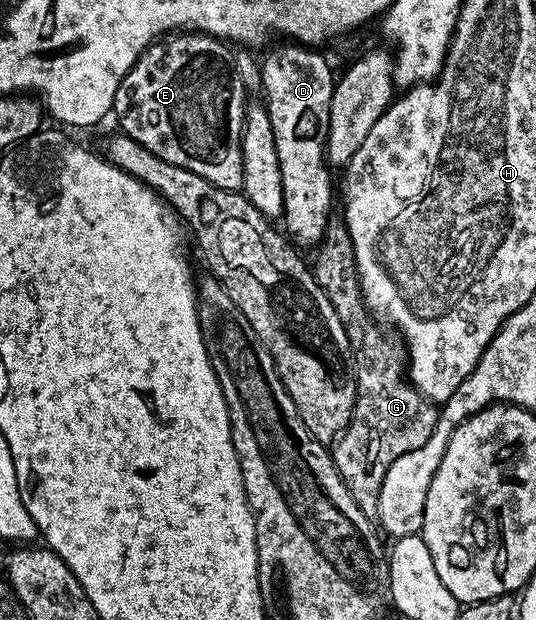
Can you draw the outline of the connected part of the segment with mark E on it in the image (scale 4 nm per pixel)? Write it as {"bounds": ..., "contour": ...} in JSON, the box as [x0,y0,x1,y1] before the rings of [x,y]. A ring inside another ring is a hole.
{"bounds":[113,30,245,192],"contour":[[[180,30],[174,34],[168,34],[154,42],[146,48],[137,58],[137,62],[121,78],[121,86],[117,86],[115,95],[115,106],[113,116],[119,119],[118,127],[122,131],[128,132],[145,150],[153,150],[157,158],[165,158],[165,162],[173,162],[173,166],[181,166],[185,170],[193,170],[193,174],[201,174],[213,186],[221,186],[230,192],[242,189],[243,187],[243,155],[241,154],[241,142],[243,141],[243,114],[245,111],[245,89],[243,79],[239,77],[239,71],[235,65],[235,52],[224,41],[216,36],[207,36],[203,32],[194,30]]]}

